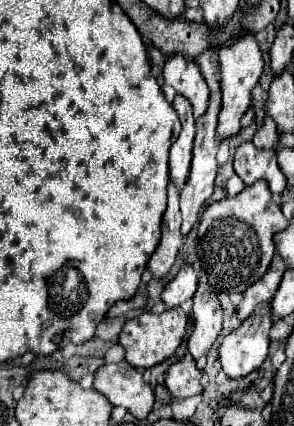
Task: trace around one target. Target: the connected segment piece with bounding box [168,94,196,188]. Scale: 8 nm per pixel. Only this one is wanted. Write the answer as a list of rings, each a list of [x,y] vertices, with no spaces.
[[[176,94],[174,108],[182,120],[182,132],[178,140],[170,148],[170,176],[172,180],[182,188],[184,180],[188,178],[190,160],[192,160],[192,146],[194,146],[194,134],[196,134],[196,120],[190,110],[190,102],[182,98],[182,94]]]

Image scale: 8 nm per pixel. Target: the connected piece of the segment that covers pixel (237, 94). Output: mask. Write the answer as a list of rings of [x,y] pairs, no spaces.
[[[240,32],[232,36],[232,44],[226,44],[218,50],[220,54],[220,84],[222,84],[222,110],[218,116],[218,136],[226,138],[240,130],[240,118],[250,108],[252,88],[258,84],[264,70],[262,50],[252,32]]]

